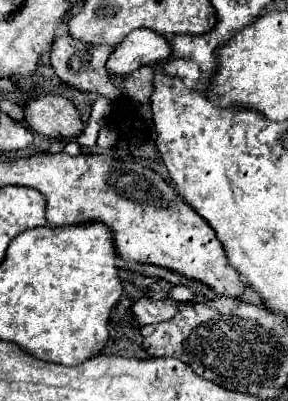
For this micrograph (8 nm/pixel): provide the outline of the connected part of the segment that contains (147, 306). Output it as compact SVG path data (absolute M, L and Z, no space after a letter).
M143 297L132 306L132 312L136 316L136 322L140 326L144 324L156 324L156 322L164 322L166 318L172 318L178 310L176 300L152 300L152 298Z

